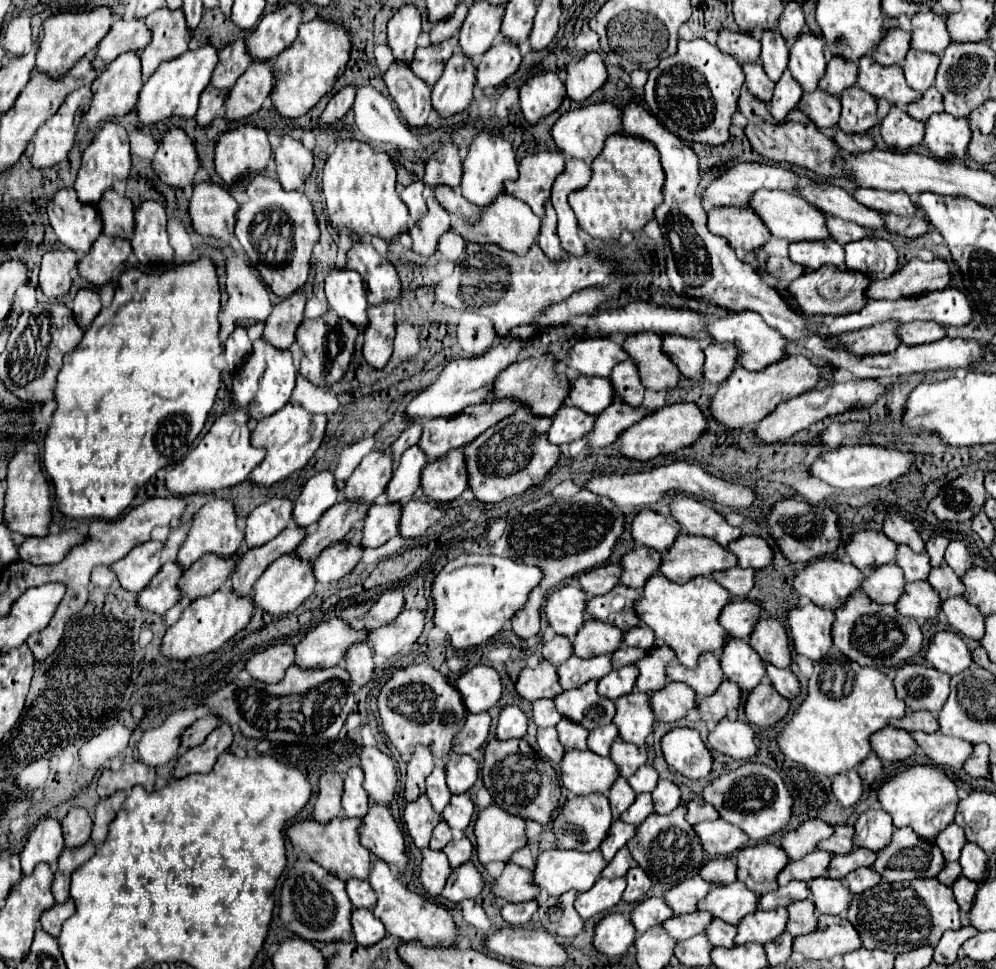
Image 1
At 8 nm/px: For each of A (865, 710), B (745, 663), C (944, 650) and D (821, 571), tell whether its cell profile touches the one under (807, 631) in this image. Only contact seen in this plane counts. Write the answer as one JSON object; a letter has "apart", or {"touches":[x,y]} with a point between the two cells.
{"A":{"touches":[820,658]},"B":"apart","C":"apart","D":{"touches":[821,607]}}

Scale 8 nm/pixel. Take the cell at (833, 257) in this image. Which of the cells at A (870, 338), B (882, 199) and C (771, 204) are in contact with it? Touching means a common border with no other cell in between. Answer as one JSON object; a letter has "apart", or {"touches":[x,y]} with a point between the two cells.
{"A":"apart","B":"apart","C":{"touches":[810,240]}}

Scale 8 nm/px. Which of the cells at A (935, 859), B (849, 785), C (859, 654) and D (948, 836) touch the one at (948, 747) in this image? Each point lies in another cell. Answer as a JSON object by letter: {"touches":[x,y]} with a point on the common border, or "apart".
{"A":"apart","B":"apart","C":"apart","D":"apart"}

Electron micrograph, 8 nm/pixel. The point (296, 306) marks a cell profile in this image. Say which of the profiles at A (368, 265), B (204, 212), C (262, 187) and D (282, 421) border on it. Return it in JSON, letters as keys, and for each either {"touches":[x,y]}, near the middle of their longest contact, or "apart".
{"A":"apart","B":"apart","C":{"touches":[290,294]},"D":"apart"}

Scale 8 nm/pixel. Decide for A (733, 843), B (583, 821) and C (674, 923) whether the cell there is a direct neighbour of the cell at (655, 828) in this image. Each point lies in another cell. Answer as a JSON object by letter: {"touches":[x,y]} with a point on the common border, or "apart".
{"A":{"touches":[699,841]},"B":"apart","C":"apart"}

